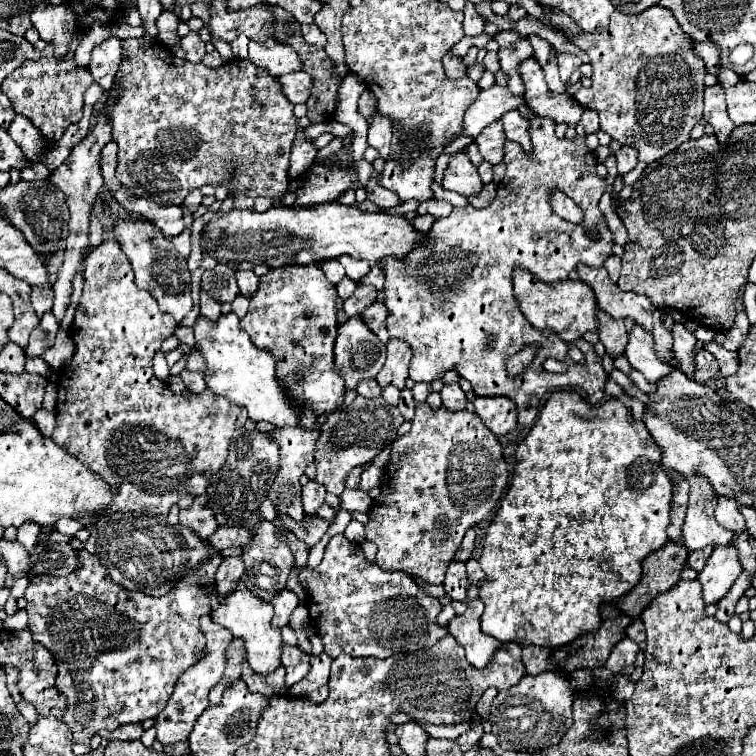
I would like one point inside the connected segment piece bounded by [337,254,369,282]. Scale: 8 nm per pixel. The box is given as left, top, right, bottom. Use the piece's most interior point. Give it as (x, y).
(356, 268)

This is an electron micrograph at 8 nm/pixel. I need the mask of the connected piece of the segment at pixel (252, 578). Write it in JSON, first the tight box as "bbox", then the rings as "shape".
{"bbox":[241,522,295,602],"shape":[[[261,522],[255,538],[243,548],[243,562],[245,562],[245,574],[241,582],[249,588],[251,594],[261,598],[263,602],[271,602],[281,588],[285,588],[287,576],[295,564],[295,558],[287,546],[287,540],[281,540],[275,536],[275,526],[273,522]]]}

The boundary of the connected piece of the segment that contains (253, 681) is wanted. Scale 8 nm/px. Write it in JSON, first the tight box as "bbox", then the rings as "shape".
{"bbox":[241,662,287,696],"shape":[[[243,662],[241,678],[245,680],[245,684],[249,686],[251,692],[259,692],[263,696],[279,696],[287,688],[285,686],[285,668],[283,666],[279,666],[277,672],[269,674],[269,676],[259,676],[259,674],[253,674],[253,670],[247,662]]]}

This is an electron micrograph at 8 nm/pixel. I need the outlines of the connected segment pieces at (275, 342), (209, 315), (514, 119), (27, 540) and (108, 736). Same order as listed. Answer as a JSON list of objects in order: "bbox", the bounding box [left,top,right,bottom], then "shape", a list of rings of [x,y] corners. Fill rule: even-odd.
[{"bbox":[241,264,345,410],"shape":[[[317,264],[271,268],[259,278],[259,288],[251,296],[249,312],[241,328],[257,348],[275,354],[281,382],[293,390],[295,398],[309,402],[315,410],[335,410],[345,396],[343,378],[333,370],[333,338],[337,336],[337,292]]]},{"bbox":[201,292,221,322],"shape":[[[201,292],[201,316],[207,318],[209,322],[217,322],[221,316],[221,306],[205,292]]]},{"bbox":[501,110,533,156],"shape":[[[509,110],[501,116],[503,120],[503,126],[505,126],[505,136],[507,140],[513,140],[513,142],[519,142],[523,146],[523,150],[533,156],[533,144],[531,144],[531,138],[529,138],[529,118],[521,116],[517,110]]]},{"bbox":[17,522,41,552],"shape":[[[25,522],[23,526],[17,528],[17,542],[23,544],[27,552],[33,552],[37,546],[37,540],[39,540],[39,532],[41,532],[41,528],[35,522]]]},{"bbox":[99,724,143,740],"shape":[[[127,724],[127,726],[119,726],[113,732],[109,732],[109,730],[99,732],[99,736],[105,740],[139,740],[141,734],[143,734],[141,724]]]}]

